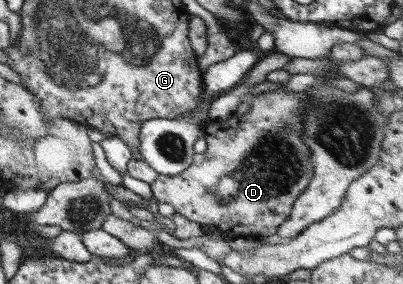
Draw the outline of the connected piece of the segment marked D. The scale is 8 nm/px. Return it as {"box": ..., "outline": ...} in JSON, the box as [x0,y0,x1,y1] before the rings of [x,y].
{"box":[150,89,313,237],"outline":[[[283,89],[259,94],[250,101],[251,110],[247,114],[241,115],[235,113],[227,119],[221,119],[216,122],[210,120],[205,124],[203,126],[203,131],[205,132],[203,137],[208,144],[206,152],[203,155],[195,154],[193,162],[177,176],[159,175],[158,179],[155,180],[153,184],[150,184],[150,188],[153,192],[153,198],[156,198],[155,200],[171,204],[176,213],[203,226],[217,226],[219,230],[223,230],[223,234],[233,232],[233,234],[247,234],[247,236],[251,236],[251,234],[261,234],[261,237],[269,237],[276,234],[278,228],[288,220],[295,199],[306,190],[307,185],[312,179],[313,167],[310,163],[310,150],[302,139],[304,112],[311,107],[311,105],[309,105],[309,95],[305,92],[287,94]]]}

